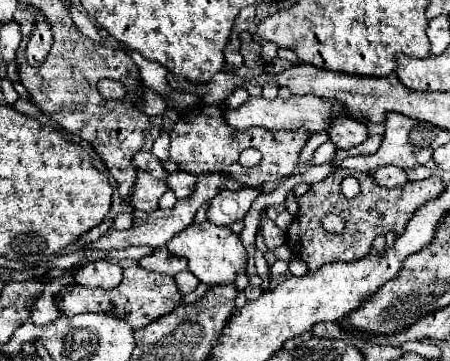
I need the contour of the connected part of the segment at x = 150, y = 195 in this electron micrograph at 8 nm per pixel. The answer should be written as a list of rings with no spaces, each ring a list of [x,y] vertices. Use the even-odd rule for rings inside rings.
[[[140,170],[136,188],[132,190],[130,204],[142,212],[154,212],[158,210],[158,200],[166,190],[168,190],[168,184],[164,180],[156,180],[150,172]]]

